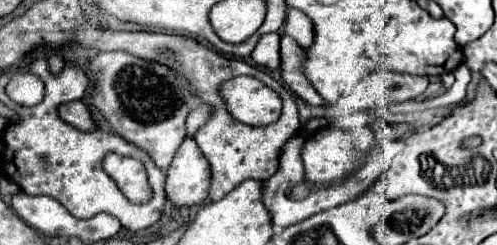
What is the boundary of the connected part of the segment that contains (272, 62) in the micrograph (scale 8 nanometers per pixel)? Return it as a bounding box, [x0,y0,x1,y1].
[252,33,280,69]

